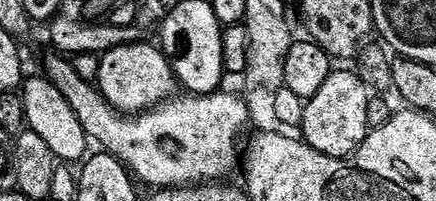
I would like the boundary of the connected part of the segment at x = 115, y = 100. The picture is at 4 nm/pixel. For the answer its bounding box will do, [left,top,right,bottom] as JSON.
[95,43,174,114]

